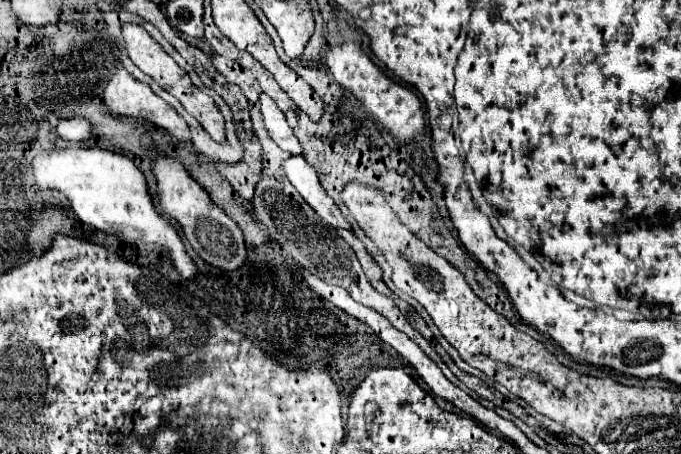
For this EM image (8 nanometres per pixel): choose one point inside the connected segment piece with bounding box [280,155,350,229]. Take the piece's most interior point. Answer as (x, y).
(305, 180)

